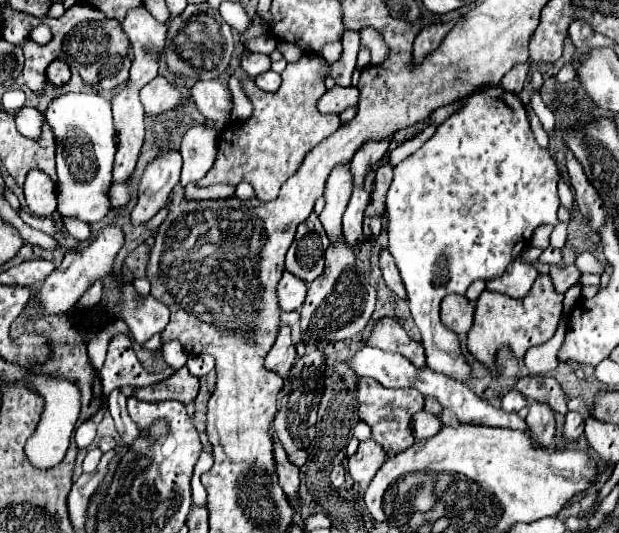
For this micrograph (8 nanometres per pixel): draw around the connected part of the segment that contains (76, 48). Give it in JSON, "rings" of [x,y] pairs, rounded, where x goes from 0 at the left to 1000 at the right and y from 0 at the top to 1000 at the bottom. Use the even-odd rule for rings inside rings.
{"rings":[[[186,36],[128,43],[102,73],[102,99],[108,103],[111,118],[128,133],[131,148],[147,163],[170,167],[170,171],[199,163],[202,152],[208,148],[212,114],[205,111],[205,99],[202,99],[205,92],[208,92],[208,73],[195,54],[192,39]]]}

